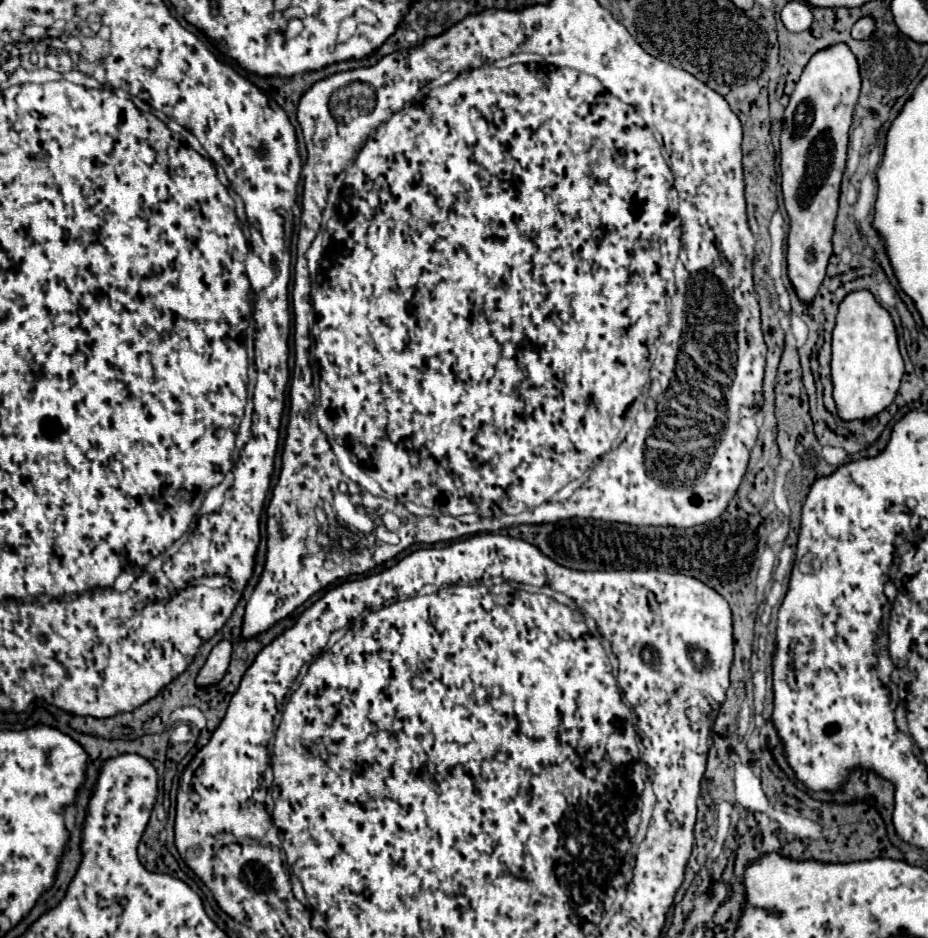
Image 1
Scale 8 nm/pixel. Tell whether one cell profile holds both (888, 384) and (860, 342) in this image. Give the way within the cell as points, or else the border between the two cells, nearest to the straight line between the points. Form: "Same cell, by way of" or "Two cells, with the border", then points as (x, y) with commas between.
Same cell, by way of (869, 362)

